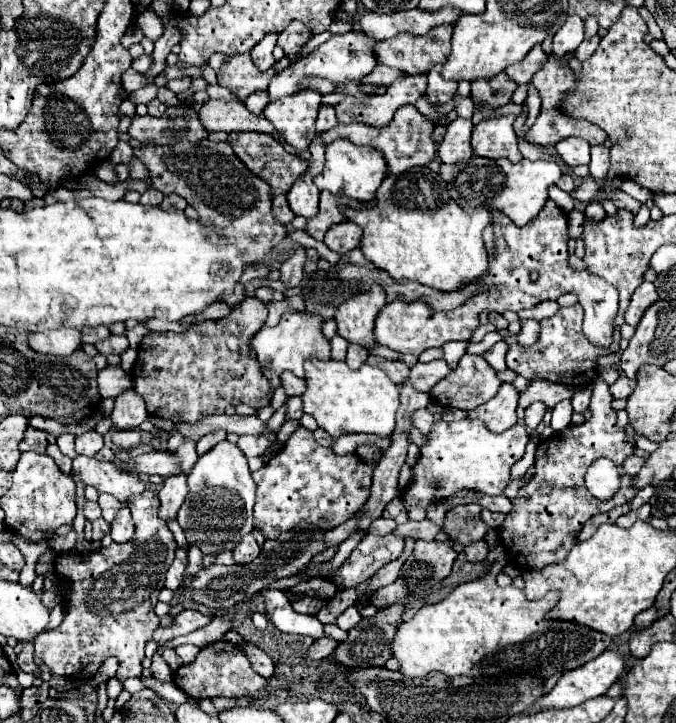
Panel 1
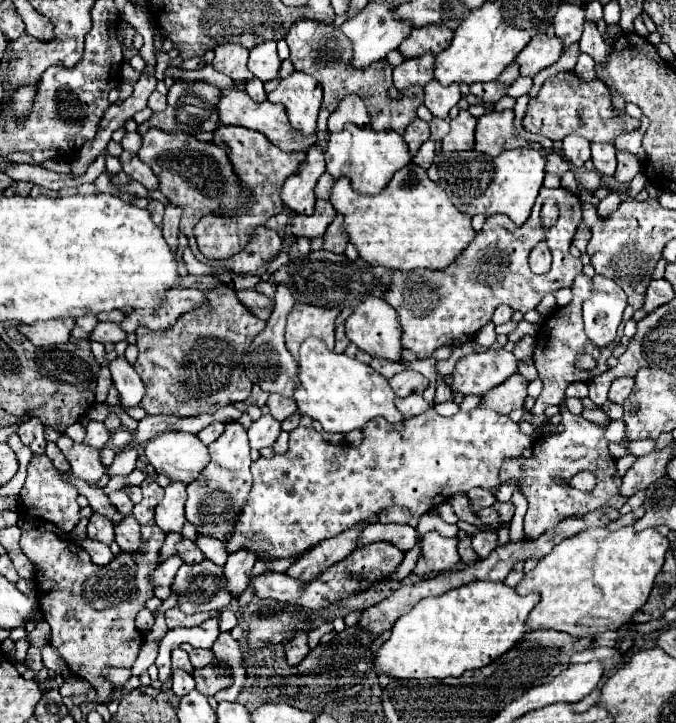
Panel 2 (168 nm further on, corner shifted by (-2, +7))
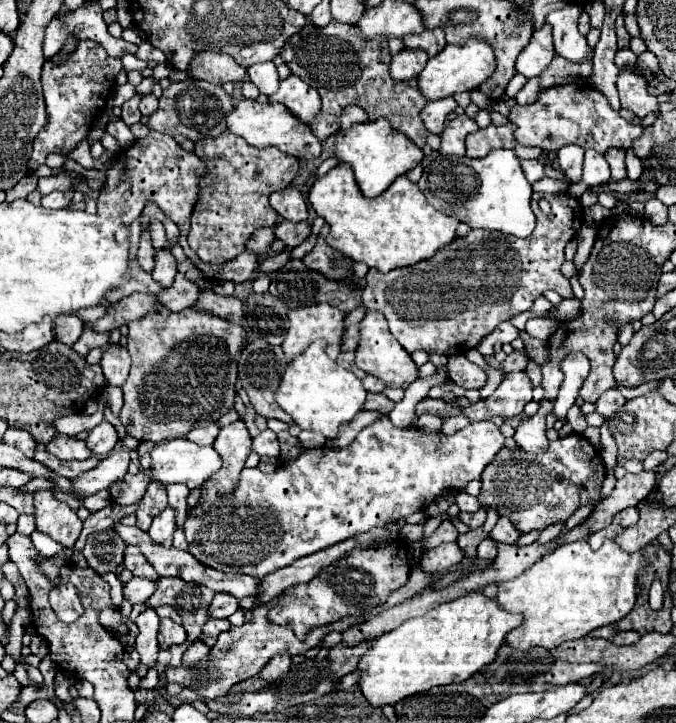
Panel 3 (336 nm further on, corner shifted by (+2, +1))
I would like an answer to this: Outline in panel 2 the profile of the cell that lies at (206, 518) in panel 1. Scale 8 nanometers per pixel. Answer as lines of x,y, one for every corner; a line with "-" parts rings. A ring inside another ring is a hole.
240,422
226,424
224,434
216,442
212,442
208,448
210,448
208,466
202,470
198,480
194,480
186,486
188,488
186,520
196,526
198,534
226,540
252,490
252,474
250,474
252,460
250,460
246,428

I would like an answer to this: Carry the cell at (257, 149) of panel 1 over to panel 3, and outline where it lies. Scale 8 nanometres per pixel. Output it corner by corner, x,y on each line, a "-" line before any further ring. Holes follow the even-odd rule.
228,130
218,138
198,140
194,152
206,160
208,176
200,182
200,198
192,212
188,244
202,262
224,264
244,252
254,230
278,224
280,214
270,206
268,196
294,180
300,162
276,148
254,148

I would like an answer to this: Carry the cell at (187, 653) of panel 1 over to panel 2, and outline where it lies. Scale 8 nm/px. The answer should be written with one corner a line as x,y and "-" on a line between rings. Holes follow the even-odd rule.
184,644
184,646
180,646
180,648
190,656
190,662
192,662
192,666
194,666
194,668
204,668
204,666
212,664
212,660
214,660
212,650
198,650
198,648
190,648
190,644

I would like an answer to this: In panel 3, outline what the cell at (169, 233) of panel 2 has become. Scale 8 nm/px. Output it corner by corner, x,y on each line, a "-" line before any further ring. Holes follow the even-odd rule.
160,248
160,250
156,250
154,260
156,260
156,264
152,268
152,278
166,288
172,286
174,276
176,276
176,260
174,260
172,252
166,248

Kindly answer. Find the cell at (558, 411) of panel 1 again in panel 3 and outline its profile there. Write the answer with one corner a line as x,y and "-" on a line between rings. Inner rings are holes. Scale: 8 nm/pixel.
572,406
572,408
568,410
566,422
568,422
570,430
574,430
576,434
582,434
582,432
584,432
584,428
586,428
586,420
584,420
584,416
582,416
582,412
580,412
580,408
578,408
578,406

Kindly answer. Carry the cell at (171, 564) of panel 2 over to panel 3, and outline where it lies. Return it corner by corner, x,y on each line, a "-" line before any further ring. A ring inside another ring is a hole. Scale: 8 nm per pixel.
132,578
126,588
124,588
124,596
132,602
132,604
138,604
138,602
146,602
154,590
158,586
158,580
150,580
150,578

